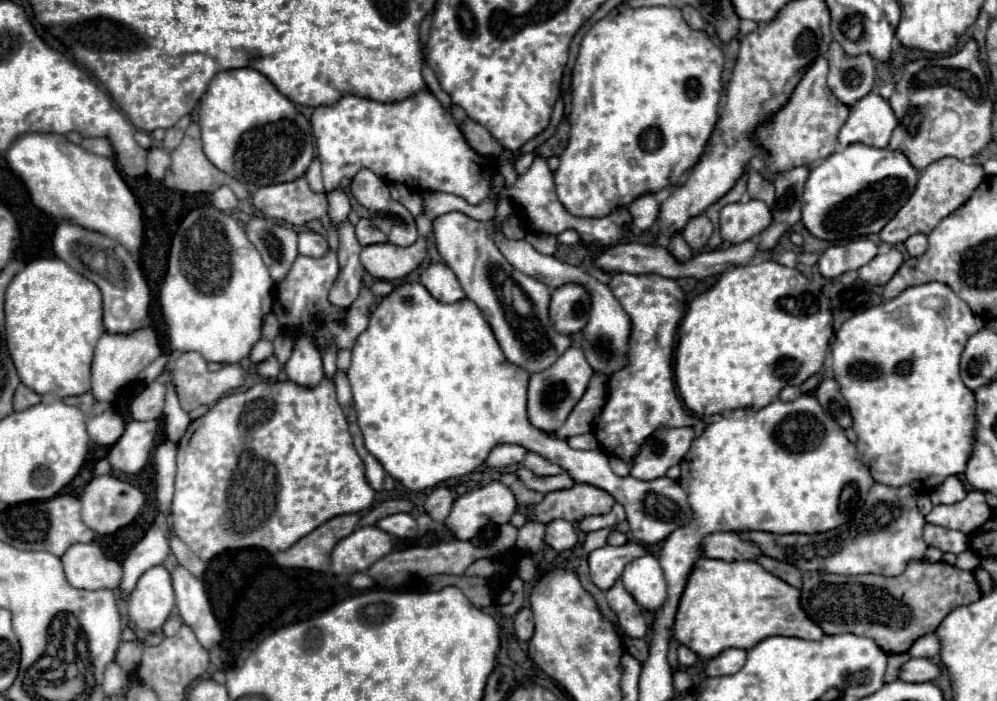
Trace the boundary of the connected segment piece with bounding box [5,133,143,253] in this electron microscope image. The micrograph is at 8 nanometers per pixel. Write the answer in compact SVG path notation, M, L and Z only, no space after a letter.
M59 133L19 135L5 151L5 159L29 189L35 207L55 219L67 219L85 229L109 235L131 253L139 251L143 241L141 209L115 169L113 159L101 159Z

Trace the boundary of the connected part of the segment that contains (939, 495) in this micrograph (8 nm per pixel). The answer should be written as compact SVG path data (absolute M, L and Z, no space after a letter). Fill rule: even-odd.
M949 477L945 479L945 483L941 483L941 487L937 487L933 493L931 493L931 501L933 505L941 505L941 503L957 503L965 497L965 489L963 489L963 483L957 479L957 477Z

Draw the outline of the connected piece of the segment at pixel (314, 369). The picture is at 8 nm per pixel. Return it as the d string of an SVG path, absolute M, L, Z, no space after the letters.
M297 335L295 349L285 363L287 377L303 387L313 387L323 379L321 351L309 341L307 335Z

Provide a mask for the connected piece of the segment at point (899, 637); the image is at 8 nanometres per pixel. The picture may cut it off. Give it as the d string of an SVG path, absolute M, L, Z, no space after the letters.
M913 561L905 571L897 577L885 577L885 575L833 575L825 571L807 571L803 573L803 587L801 587L801 607L807 613L807 617L817 623L825 635L839 635L839 633L853 633L873 639L887 655L905 653L917 641L919 637L933 633L943 617L959 607L973 603L981 597L979 583L973 575L973 571L961 571L955 565L937 561Z

